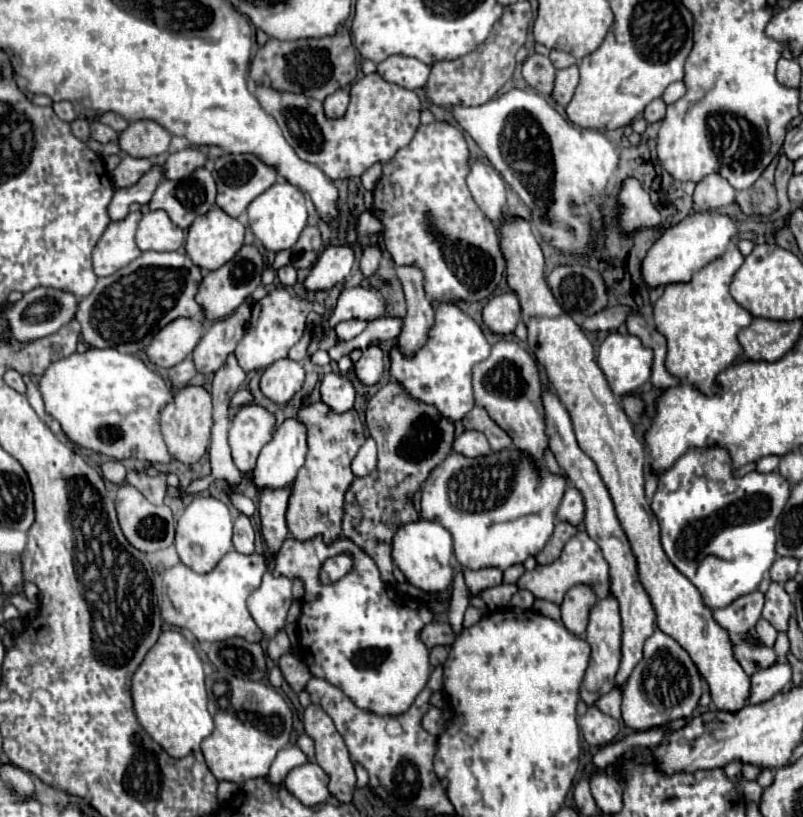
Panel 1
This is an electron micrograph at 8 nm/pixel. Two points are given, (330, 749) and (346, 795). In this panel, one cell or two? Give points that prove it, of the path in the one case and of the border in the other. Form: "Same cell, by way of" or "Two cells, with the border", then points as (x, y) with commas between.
Same cell, by way of (333, 770), (340, 785), (347, 794)

